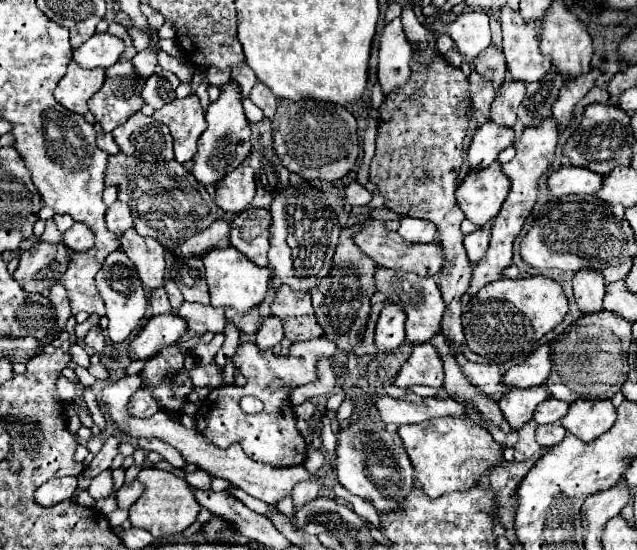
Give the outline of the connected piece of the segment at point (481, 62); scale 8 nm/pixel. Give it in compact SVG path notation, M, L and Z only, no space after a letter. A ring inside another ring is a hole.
M489 45L481 55L477 55L475 69L477 69L485 79L493 79L495 89L497 89L497 87L505 81L505 75L507 75L503 51L501 51L499 47Z

